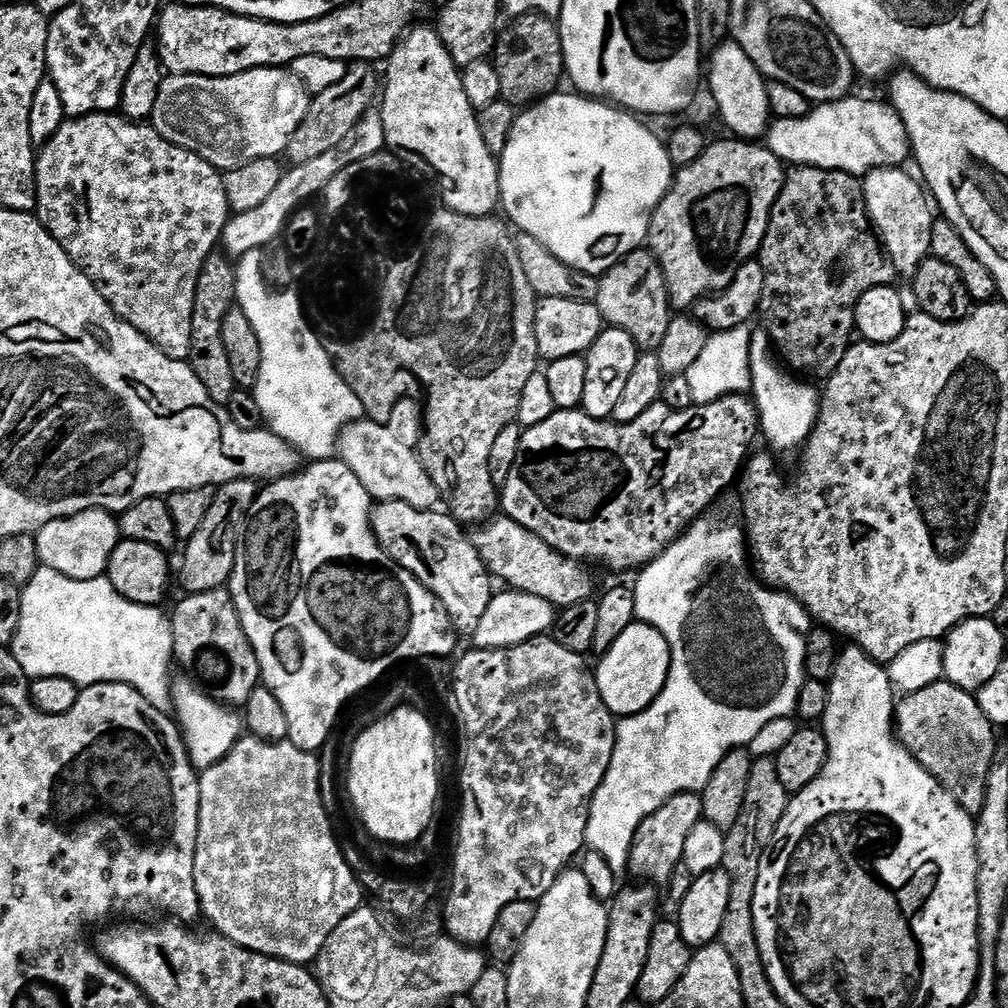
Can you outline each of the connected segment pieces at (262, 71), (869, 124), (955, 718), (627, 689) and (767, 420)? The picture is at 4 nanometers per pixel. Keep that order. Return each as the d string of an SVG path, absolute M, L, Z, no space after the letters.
M287 67L255 68L233 76L169 75L160 87L150 124L172 144L198 154L218 169L231 170L246 166L258 158L283 157L290 138L294 138L302 126L312 102L307 83Z
M845 98L843 100L829 100L827 104L816 104L811 112L802 118L786 118L785 120L776 118L771 121L770 127L766 133L766 147L768 147L772 153L783 160L785 165L799 166L801 168L825 168L826 170L838 170L839 172L848 172L850 175L857 178L863 178L868 175L869 172L875 170L875 168L899 168L905 162L904 159L909 159L910 153L913 151L914 145L909 137L908 128L904 125L904 120L896 113L895 108L891 103L885 102L884 104L880 100L852 100L853 98Z
M945 680L932 683L923 690L907 693L899 701L894 723L900 740L922 762L924 768L938 778L940 784L952 793L952 797L967 812L980 813L987 800L989 776L992 773L994 761L997 760L999 749L997 750L998 746L995 742L996 726L986 718L975 695Z
M635 622L627 626L598 662L600 665L594 668L598 690L612 715L623 718L646 710L660 697L672 669L672 651L657 628Z
M763 330L753 331L750 348L752 366L750 396L758 413L758 428L762 436L765 436L778 451L792 452L795 448L803 449L811 439L820 418L822 396L810 385L803 384L808 382L801 379L799 375L793 374L787 367L781 366L778 360L776 365L775 359L777 360L777 357L770 347L768 333Z

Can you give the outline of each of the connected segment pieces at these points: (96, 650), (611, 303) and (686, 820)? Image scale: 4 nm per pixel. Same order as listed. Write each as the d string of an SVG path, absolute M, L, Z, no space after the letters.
M41 566L22 588L22 618L10 650L18 658L18 666L32 680L38 678L70 678L81 686L90 684L129 684L160 712L173 711L172 664L174 665L174 634L172 622L160 613L159 607L130 602L114 590L107 578L75 580Z
M650 250L631 252L625 260L620 260L605 272L600 277L598 298L594 303L611 327L626 330L644 352L660 349L674 315L663 266Z
M680 792L674 798L670 798L666 801L661 808L658 810L654 810L654 814L650 814L650 818L646 818L639 826L636 831L636 837L634 838L634 842L632 843L632 857L628 860L628 866L631 872L631 875L636 875L635 878L640 882L655 882L657 885L664 886L671 881L673 874L676 873L676 869L681 867L684 863L684 851L686 850L686 838L690 837L690 834L694 831L694 826L698 825L701 821L704 820L704 798L703 795L694 793L694 792Z

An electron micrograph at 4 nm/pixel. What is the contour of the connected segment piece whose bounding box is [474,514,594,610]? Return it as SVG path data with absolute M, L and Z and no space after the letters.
M503 514L477 527L474 532L474 543L478 554L484 559L485 566L497 581L505 580L509 589L534 594L546 598L558 610L565 610L584 601L591 601L592 576L585 565L572 560L566 554L554 550L538 534L523 528Z

